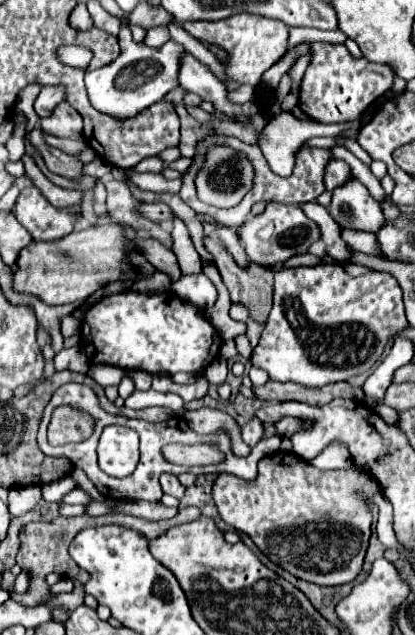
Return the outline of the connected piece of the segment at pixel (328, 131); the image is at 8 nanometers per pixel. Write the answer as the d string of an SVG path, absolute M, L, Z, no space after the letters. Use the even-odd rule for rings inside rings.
M281 111L279 115L269 117L269 123L259 133L259 147L265 155L271 171L281 177L287 177L293 171L295 155L297 155L299 147L303 145L303 141L307 141L311 137L335 137L335 135L343 133L345 129L359 129L359 127L361 127L361 119L349 121L349 125L321 125L321 123L315 125L315 121L299 121L289 111Z

